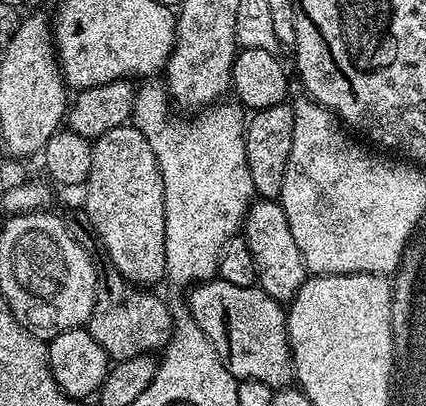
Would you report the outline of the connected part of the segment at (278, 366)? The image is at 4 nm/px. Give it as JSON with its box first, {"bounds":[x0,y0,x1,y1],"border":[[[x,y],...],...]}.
{"bounds":[188,276,295,388],"border":[[[217,276],[208,282],[195,285],[189,294],[188,309],[190,317],[196,320],[198,334],[204,336],[205,341],[218,353],[233,378],[260,380],[275,388],[289,387],[295,381],[294,361],[290,355],[290,337],[286,331],[286,310],[283,303],[268,296],[268,292],[264,292],[257,284],[228,284]]]}

